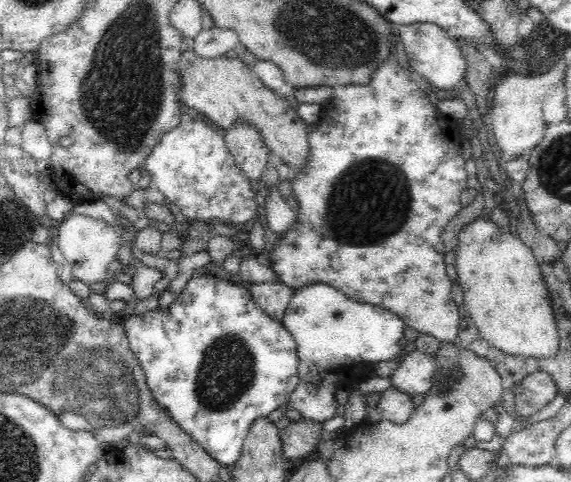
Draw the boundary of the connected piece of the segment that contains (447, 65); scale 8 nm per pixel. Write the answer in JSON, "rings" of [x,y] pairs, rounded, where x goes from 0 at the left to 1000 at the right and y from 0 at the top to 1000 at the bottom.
{"rings":[[[715,52],[695,60],[702,62],[715,135],[748,164],[755,185],[772,197],[795,201],[806,172],[811,172],[811,166],[818,172],[814,164],[818,133],[802,87],[786,79],[785,71],[765,52]]]}

